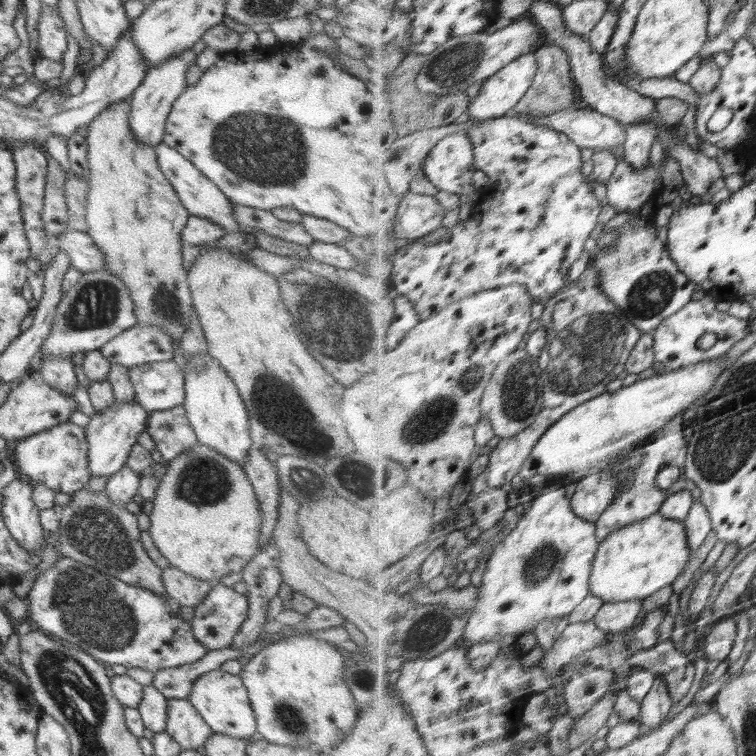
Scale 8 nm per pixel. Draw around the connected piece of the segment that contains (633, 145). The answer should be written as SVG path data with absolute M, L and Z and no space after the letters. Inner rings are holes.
M642 121L625 125L627 141L625 142L625 158L637 169L645 169L650 165L650 150L656 142L659 130L652 121Z

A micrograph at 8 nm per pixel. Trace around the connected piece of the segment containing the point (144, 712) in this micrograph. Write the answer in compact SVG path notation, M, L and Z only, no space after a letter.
M154 686L143 687L143 697L137 706L145 728L154 733L165 731L167 725L167 698Z

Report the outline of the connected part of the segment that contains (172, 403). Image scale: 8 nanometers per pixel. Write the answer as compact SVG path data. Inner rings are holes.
M181 360L151 362L129 368L135 401L147 412L168 410L185 401Z

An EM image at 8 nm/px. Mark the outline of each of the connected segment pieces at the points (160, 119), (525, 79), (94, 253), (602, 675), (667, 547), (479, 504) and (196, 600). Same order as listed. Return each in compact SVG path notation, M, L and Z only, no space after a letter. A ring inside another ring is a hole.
M192 49L168 57L161 65L147 69L140 86L128 99L131 104L129 110L129 127L135 139L148 146L156 146L163 142L166 119L172 110L172 105L186 88L186 73L196 64L196 55Z
M536 52L523 55L518 60L512 62L491 76L484 85L478 96L473 100L468 113L471 119L486 120L494 117L503 117L514 113L514 110L520 105L520 102L527 97L531 86L535 84L535 78L539 73L539 62Z
M74 229L62 232L56 236L53 245L71 258L71 268L82 273L99 271L105 266L103 252L88 238L86 232Z
M590 665L573 674L570 682L565 688L564 697L560 697L563 704L568 706L566 710L574 718L582 718L587 712L590 712L611 689L615 682L616 671L611 671L596 665Z
M661 513L636 521L612 533L601 543L591 579L592 594L602 597L607 603L623 600L646 599L656 592L673 585L691 559L691 543L686 522L665 518Z
M488 489L487 492L471 498L467 508L476 517L481 530L492 528L497 522L504 519L508 508L508 492L499 489Z
M170 567L161 570L162 581L166 587L166 596L173 598L180 606L198 606L210 592L213 584L200 578L188 576L180 570Z

